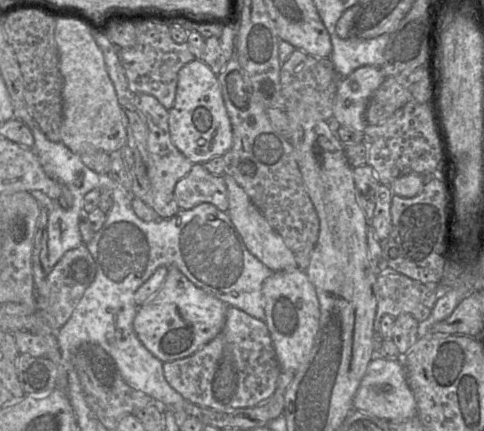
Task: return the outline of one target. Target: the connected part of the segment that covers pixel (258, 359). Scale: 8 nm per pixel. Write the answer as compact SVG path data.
M228 306L221 332L192 355L163 363L167 382L187 401L217 411L256 406L277 389L282 372L266 323Z

